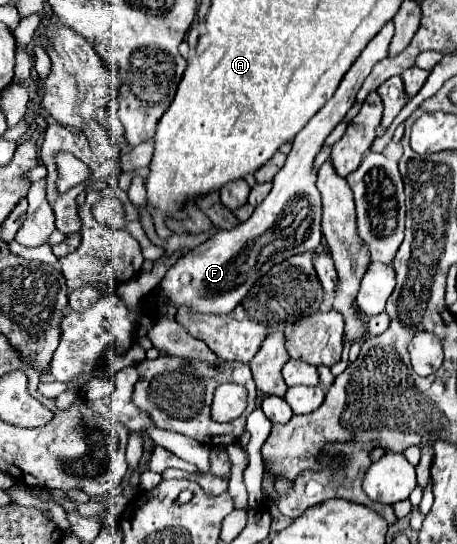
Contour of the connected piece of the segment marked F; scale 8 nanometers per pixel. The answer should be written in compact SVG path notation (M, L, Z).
M388 21L380 33L366 45L356 63L344 75L340 87L330 101L308 121L308 125L294 139L294 147L286 157L284 167L274 177L270 195L254 209L252 217L234 229L222 229L206 243L184 255L174 267L168 269L162 279L162 303L172 301L176 307L188 305L200 313L230 313L248 289L258 281L272 265L286 257L314 251L322 239L322 201L316 187L314 159L324 145L324 139L344 119L348 109L356 101L356 93L372 67L388 53L390 39L394 35L394 23Z

